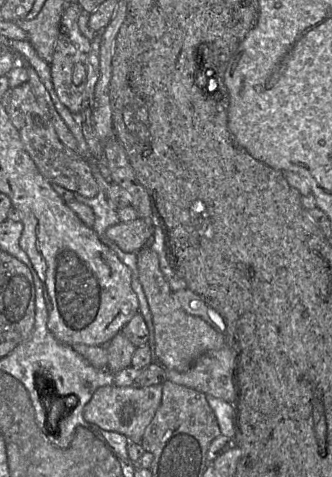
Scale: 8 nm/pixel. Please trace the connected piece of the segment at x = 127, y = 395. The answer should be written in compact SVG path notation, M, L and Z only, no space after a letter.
M162 386L142 387L99 387L85 405L83 417L91 425L102 430L126 436L131 443L140 443L143 434L157 412L162 399Z

